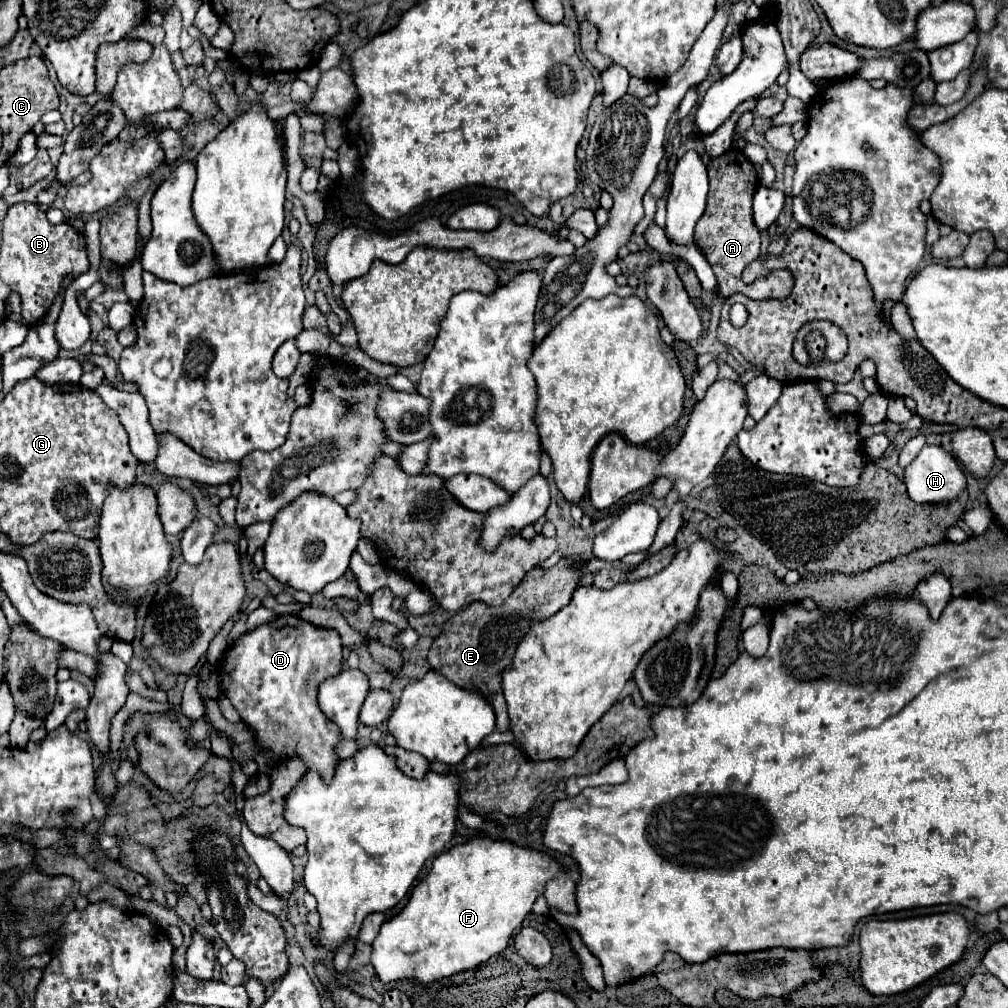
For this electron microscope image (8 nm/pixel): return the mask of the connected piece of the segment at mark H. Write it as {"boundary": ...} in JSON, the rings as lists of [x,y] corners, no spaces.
{"boundary":[[[934,444],[924,446],[918,452],[918,456],[912,460],[912,464],[904,468],[904,482],[906,482],[910,498],[916,500],[918,504],[952,502],[968,488],[966,474],[960,470],[954,456],[948,450],[944,450],[942,446],[934,446]]]}

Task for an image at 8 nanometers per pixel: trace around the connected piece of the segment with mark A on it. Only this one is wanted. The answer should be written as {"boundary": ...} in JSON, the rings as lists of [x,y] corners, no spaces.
{"boundary":[[[728,150],[726,154],[714,158],[708,166],[708,178],[710,178],[710,192],[708,192],[708,204],[706,204],[706,212],[702,214],[702,218],[696,224],[696,232],[694,232],[694,244],[704,252],[704,256],[708,258],[710,266],[714,268],[714,274],[718,278],[718,290],[722,298],[728,298],[734,292],[740,292],[754,300],[762,300],[766,298],[756,298],[756,294],[750,294],[748,288],[752,285],[744,284],[740,280],[742,270],[760,256],[760,232],[758,228],[754,228],[754,218],[752,218],[752,196],[758,188],[756,182],[756,172],[754,166],[746,160],[746,156],[742,156],[742,152],[738,150]]]}

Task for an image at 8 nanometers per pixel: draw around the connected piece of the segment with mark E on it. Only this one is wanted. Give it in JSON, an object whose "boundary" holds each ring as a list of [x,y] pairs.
{"boundary":[[[576,556],[562,558],[552,568],[534,568],[524,576],[524,582],[500,606],[474,602],[458,612],[444,624],[444,632],[432,642],[428,664],[432,670],[444,674],[448,680],[462,688],[478,688],[496,712],[496,730],[508,730],[508,708],[502,694],[502,672],[512,664],[518,642],[530,630],[532,622],[542,622],[554,616],[560,608],[570,604],[572,594],[588,574],[588,562]]]}

